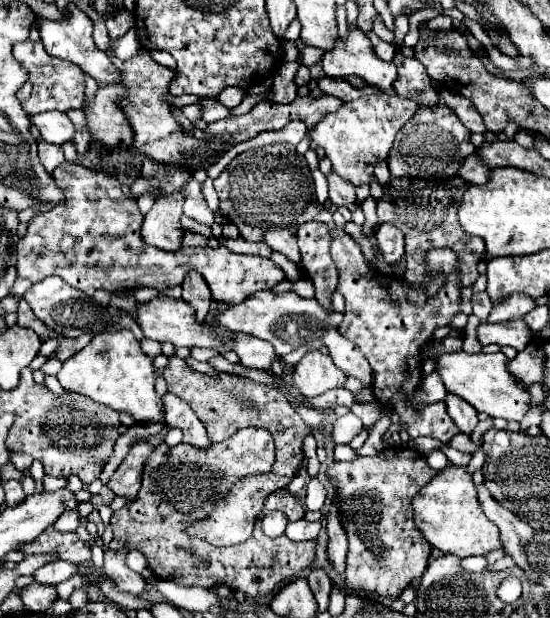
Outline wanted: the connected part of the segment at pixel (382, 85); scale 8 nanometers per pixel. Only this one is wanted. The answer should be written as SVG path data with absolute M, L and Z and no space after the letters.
M356 29L356 31L350 31L348 35L348 41L336 41L336 47L332 51L326 51L324 53L324 59L322 59L322 65L324 65L324 73L332 79L346 79L346 77L360 77L362 81L366 81L370 87L376 87L380 93L386 93L386 95L398 95L396 89L394 89L394 83L398 79L398 73L396 73L396 67L394 63L384 63L376 57L374 49L372 49L372 43L370 39L366 39L366 35Z

